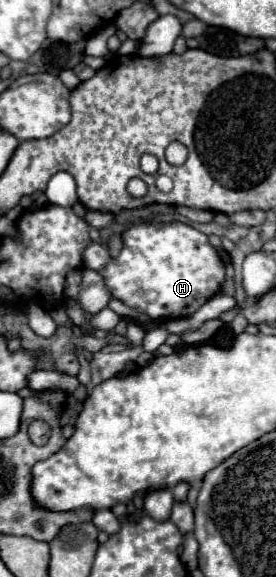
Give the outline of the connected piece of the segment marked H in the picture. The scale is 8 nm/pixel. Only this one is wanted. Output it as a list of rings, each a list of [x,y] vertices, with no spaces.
[[[168,223],[168,225],[136,225],[130,227],[124,235],[124,249],[118,259],[110,259],[110,263],[100,271],[112,297],[120,299],[124,305],[134,307],[152,319],[182,319],[190,317],[198,311],[210,297],[214,297],[224,281],[224,265],[216,253],[216,249],[208,243],[208,237],[184,223]]]

